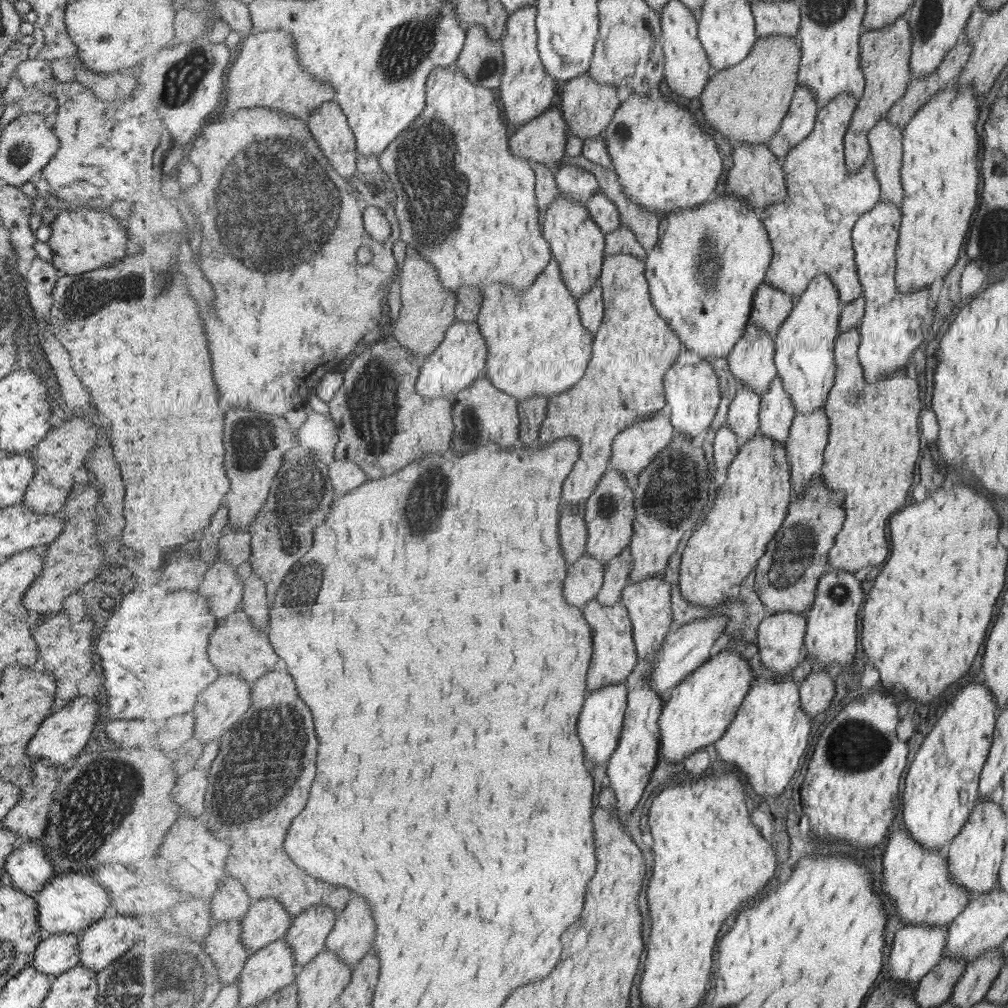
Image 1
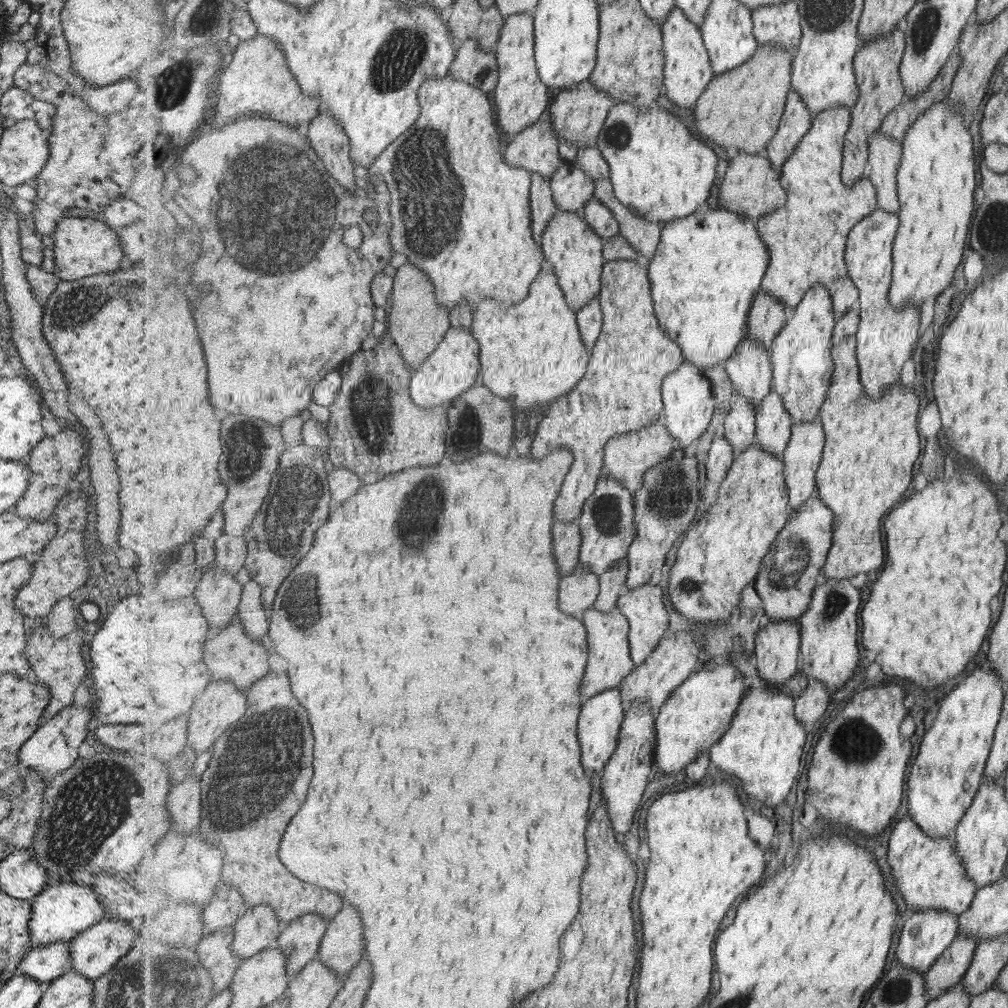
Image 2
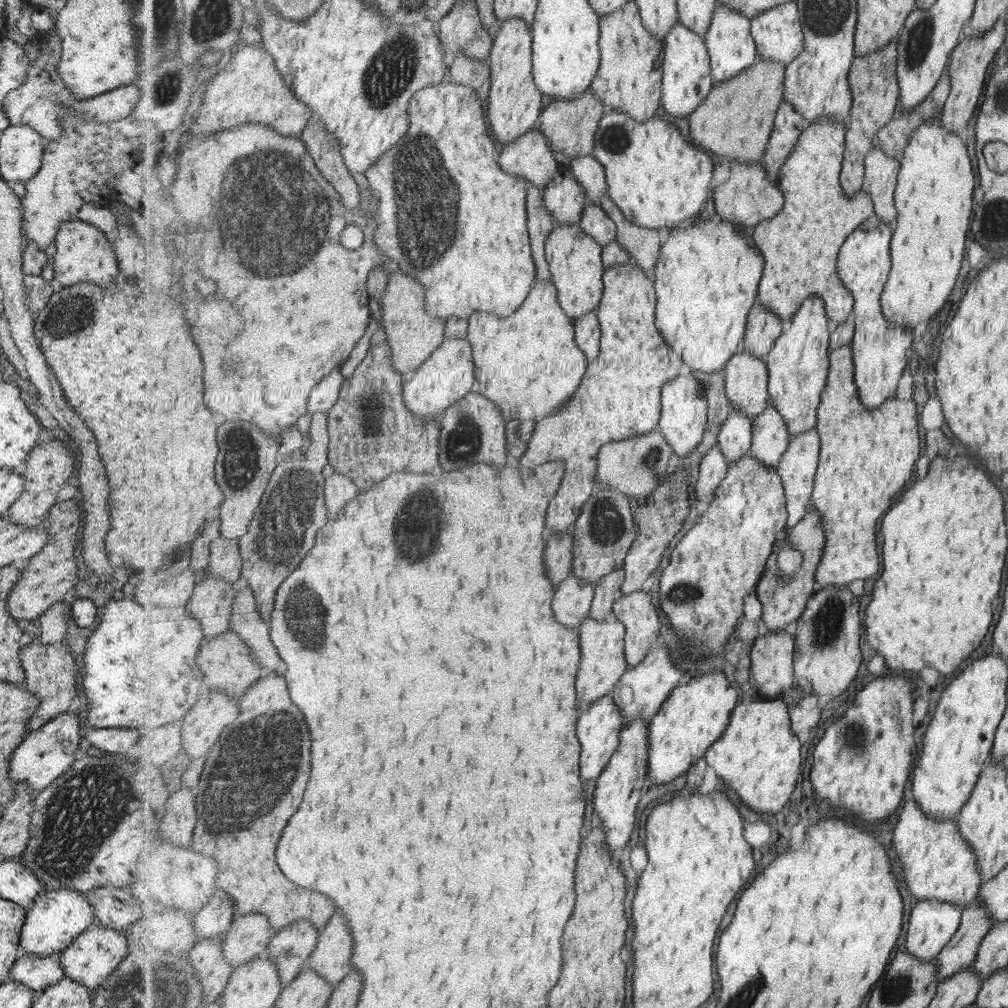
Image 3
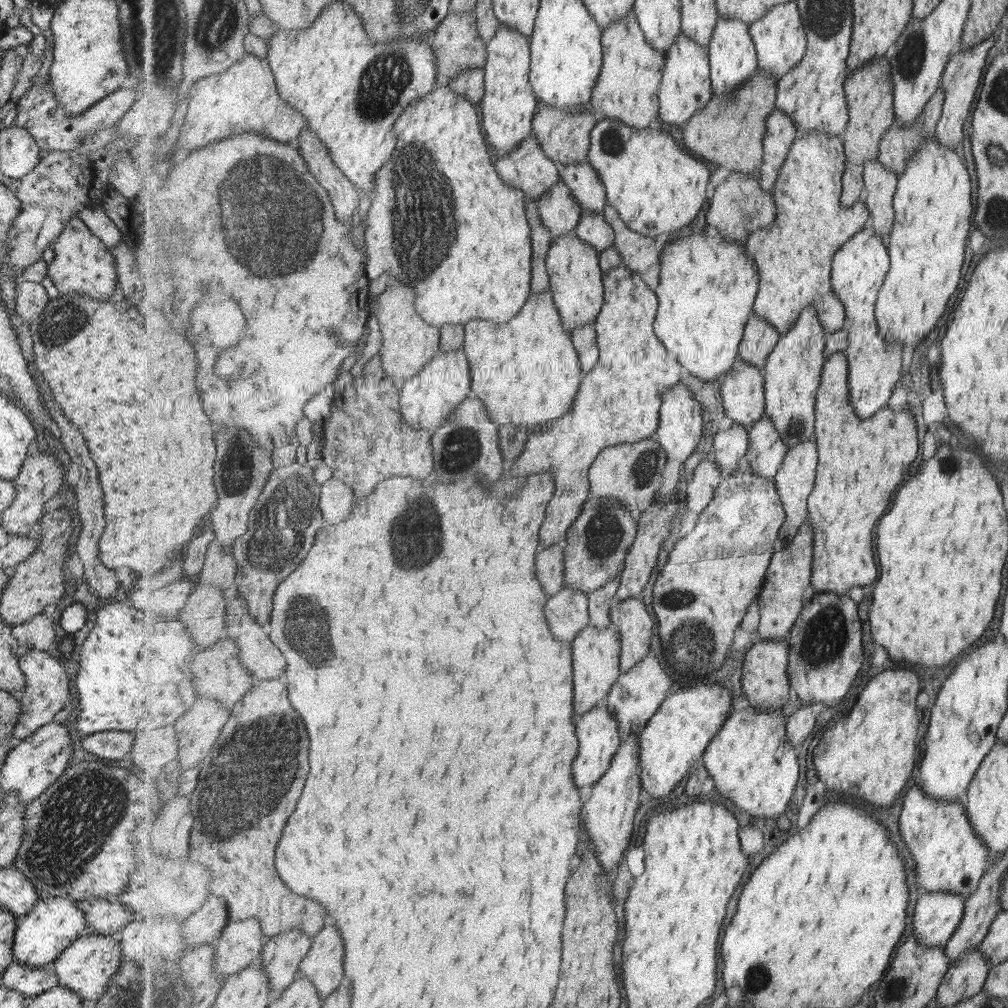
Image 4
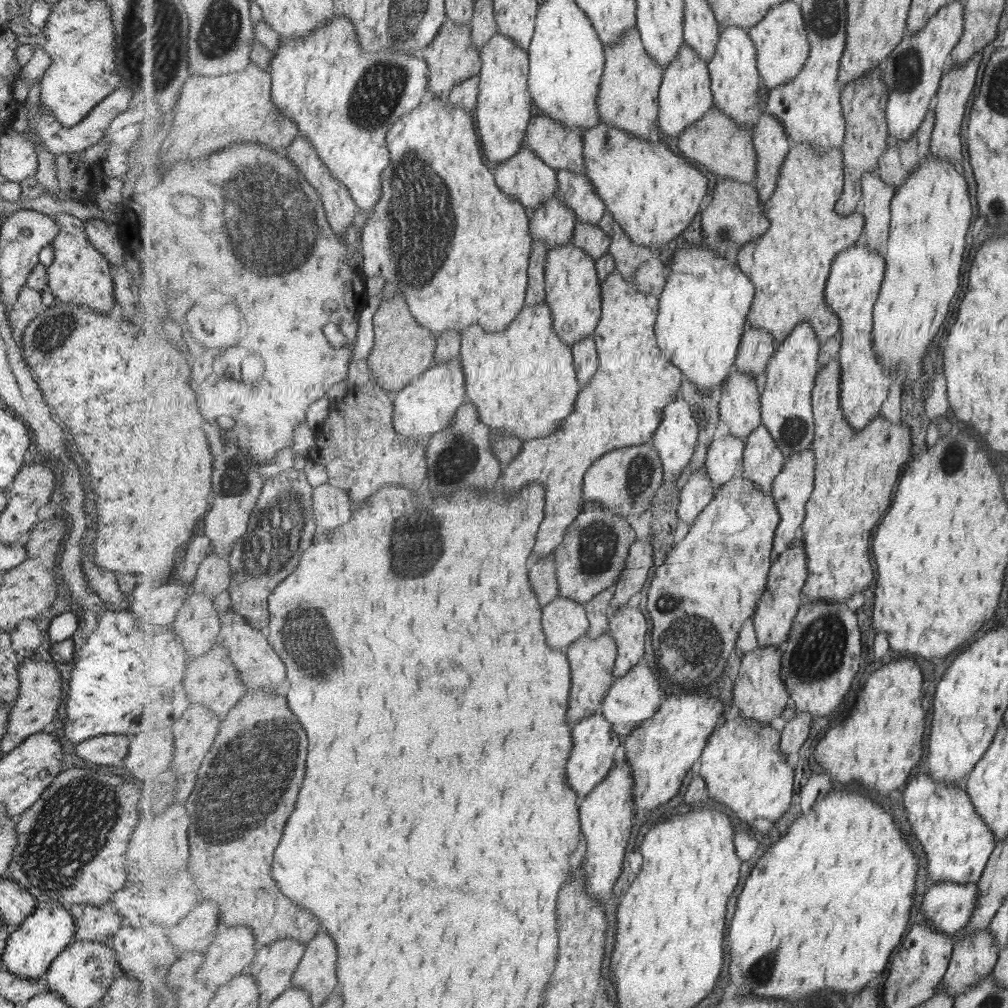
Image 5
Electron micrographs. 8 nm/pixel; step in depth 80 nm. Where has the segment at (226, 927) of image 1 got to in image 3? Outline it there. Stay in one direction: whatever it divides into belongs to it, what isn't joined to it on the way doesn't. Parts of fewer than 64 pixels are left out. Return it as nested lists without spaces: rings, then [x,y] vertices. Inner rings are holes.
[[[217,936],[209,940],[203,940],[193,950],[193,968],[198,970],[198,976],[204,988],[206,1004],[217,1002],[224,994],[229,984],[234,968],[224,955],[223,936]]]

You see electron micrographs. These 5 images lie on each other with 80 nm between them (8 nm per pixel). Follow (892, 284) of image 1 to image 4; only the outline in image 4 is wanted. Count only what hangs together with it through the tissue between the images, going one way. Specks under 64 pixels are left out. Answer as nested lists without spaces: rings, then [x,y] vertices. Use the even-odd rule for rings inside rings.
[[[869,221],[838,250],[832,270],[834,291],[842,303],[846,304],[846,320],[850,322],[850,339],[845,354],[850,366],[849,383],[853,408],[855,414],[862,419],[871,418],[887,407],[887,402],[903,372],[903,346],[889,344],[880,331],[876,315],[878,296],[891,266],[887,241],[888,237],[882,237]]]

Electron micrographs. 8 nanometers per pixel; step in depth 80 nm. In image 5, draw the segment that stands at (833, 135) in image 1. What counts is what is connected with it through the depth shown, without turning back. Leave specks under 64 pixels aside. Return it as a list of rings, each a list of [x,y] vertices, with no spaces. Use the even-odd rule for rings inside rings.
[[[793,143],[790,155],[783,163],[774,195],[764,203],[765,214],[772,222],[769,230],[757,240],[747,243],[738,252],[739,266],[751,277],[756,286],[756,295],[748,320],[751,327],[767,329],[775,337],[775,350],[785,344],[786,338],[799,323],[811,322],[818,332],[818,339],[823,345],[831,337],[841,332],[840,318],[828,307],[826,286],[837,256],[846,248],[853,247],[863,237],[866,227],[866,216],[861,209],[850,215],[840,215],[836,204],[844,193],[844,154],[843,150],[829,150],[820,155],[813,152],[807,143]]]

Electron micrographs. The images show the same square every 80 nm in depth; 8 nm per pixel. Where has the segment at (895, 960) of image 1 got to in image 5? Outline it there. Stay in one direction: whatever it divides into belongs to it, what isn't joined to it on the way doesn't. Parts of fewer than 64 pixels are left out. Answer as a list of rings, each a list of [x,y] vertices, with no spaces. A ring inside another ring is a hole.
[[[978,882],[930,884],[920,906],[922,920],[940,932],[957,935],[970,923],[974,910],[979,906],[981,891]]]

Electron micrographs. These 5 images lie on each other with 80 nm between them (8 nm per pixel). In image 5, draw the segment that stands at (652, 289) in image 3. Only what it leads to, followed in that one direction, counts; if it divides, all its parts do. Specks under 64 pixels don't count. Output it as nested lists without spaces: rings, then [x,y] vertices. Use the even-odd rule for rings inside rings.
[[[617,270],[602,284],[602,319],[593,334],[598,352],[599,368],[596,376],[593,376],[588,385],[581,388],[576,400],[576,410],[564,420],[558,430],[546,437],[524,442],[519,454],[503,472],[503,484],[508,494],[517,494],[523,487],[530,487],[531,484],[541,484],[547,489],[546,518],[540,526],[531,562],[555,551],[564,541],[568,528],[581,514],[584,503],[583,484],[587,471],[607,452],[651,442],[666,414],[666,408],[678,399],[682,388],[684,380],[682,370],[663,355],[658,344],[656,323],[660,298],[643,292],[637,284],[627,280]]]

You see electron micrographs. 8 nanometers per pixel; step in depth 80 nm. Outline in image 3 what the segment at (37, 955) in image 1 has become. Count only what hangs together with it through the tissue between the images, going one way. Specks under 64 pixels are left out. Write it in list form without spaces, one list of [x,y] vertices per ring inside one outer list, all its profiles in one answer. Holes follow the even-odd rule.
[[[61,952],[43,956],[20,954],[13,967],[9,969],[7,981],[15,981],[29,987],[36,994],[45,987],[51,986],[63,978],[63,970],[59,966]]]

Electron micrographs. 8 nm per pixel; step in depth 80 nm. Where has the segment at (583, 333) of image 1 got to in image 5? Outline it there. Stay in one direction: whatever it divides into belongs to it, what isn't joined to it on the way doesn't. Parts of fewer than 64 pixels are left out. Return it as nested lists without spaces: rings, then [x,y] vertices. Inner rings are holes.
[[[541,301],[525,306],[517,319],[504,331],[487,332],[483,325],[472,324],[462,332],[461,358],[466,377],[467,401],[475,403],[479,418],[493,428],[501,428],[523,442],[554,433],[576,410],[576,400],[583,387],[578,380],[572,348],[555,332],[554,316],[549,303]]]

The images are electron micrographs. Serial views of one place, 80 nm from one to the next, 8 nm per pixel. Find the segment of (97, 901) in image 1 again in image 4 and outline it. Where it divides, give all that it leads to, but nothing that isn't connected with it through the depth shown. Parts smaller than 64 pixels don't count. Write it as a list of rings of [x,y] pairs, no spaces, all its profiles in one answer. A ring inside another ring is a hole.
[[[61,896],[40,898],[32,909],[16,923],[11,945],[12,960],[17,961],[17,964],[21,964],[21,966],[45,969],[84,930],[84,912],[77,907],[76,902],[71,902],[71,900],[61,898]]]

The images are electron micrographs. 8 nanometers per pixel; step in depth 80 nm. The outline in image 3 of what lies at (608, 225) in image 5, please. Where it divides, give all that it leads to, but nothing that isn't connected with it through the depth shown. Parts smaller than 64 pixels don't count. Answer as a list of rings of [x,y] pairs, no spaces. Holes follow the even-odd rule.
[[[606,192],[600,204],[618,226],[617,240],[631,254],[633,264],[644,270],[655,269],[662,250],[664,234],[659,229],[639,226],[629,220],[618,204]]]

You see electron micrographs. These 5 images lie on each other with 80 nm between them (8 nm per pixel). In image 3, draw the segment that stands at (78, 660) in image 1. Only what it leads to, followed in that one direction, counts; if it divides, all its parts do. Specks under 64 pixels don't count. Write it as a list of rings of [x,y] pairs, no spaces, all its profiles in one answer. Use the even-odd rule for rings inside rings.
[[[39,639],[24,640],[18,657],[24,670],[23,688],[37,697],[38,707],[32,717],[26,722],[28,732],[49,722],[58,714],[65,713],[73,696],[75,696],[75,676],[78,676],[75,654],[69,649],[65,641],[43,644]]]

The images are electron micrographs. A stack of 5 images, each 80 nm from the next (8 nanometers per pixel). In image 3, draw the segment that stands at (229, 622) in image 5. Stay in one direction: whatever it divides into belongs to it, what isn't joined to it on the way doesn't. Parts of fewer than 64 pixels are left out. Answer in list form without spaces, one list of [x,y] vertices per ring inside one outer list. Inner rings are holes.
[[[246,586],[238,591],[233,612],[231,626],[235,626],[236,633],[253,648],[255,660],[266,672],[267,668],[275,670],[282,657],[271,640],[271,625],[260,615],[256,594],[251,587]]]

